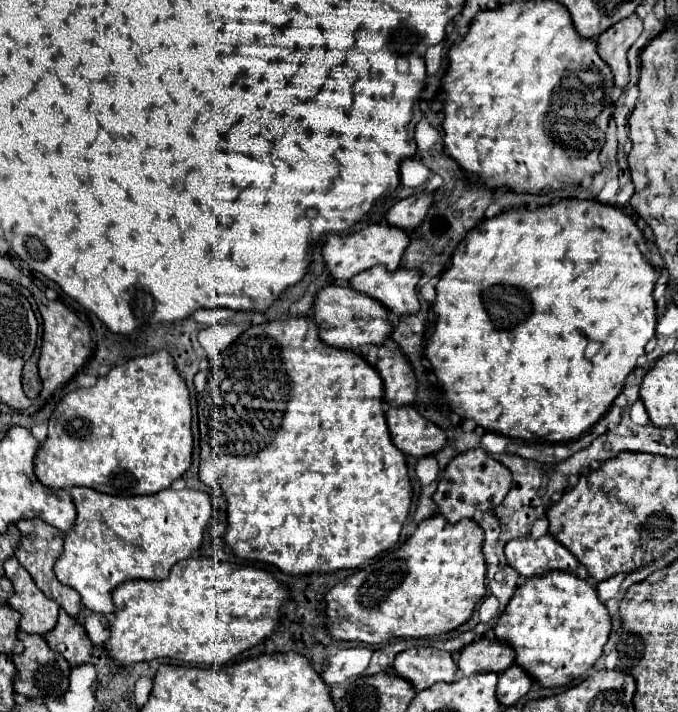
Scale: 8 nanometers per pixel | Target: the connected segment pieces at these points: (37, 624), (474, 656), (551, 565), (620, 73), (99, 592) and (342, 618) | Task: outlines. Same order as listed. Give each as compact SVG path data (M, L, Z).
M16 557L4 563L6 577L14 585L10 605L22 615L20 629L30 635L46 635L58 623L58 603L42 595L28 571L18 563Z
M480 637L460 651L458 667L464 675L474 675L484 671L502 673L514 663L514 659L516 659L516 651L508 647L508 643Z
M530 535L512 539L506 543L504 553L510 567L514 567L524 577L534 577L552 569L576 571L580 565L578 559L550 535L544 535L540 539L534 539Z
M634 13L620 23L612 25L608 31L604 31L598 37L598 51L600 57L612 67L616 87L626 89L628 85L628 75L630 75L630 65L626 59L628 49L634 45L634 41L642 33L642 19Z
M88 487L70 491L78 509L76 525L64 537L64 553L54 571L60 583L76 589L86 609L108 615L116 611L112 591L132 579L166 579L180 559L204 543L214 507L206 491L164 489L142 497L116 497Z
M442 513L424 519L416 533L402 545L380 553L364 563L362 569L340 581L326 593L328 631L334 639L384 643L392 637L432 637L466 623L476 603L486 593L486 559L482 553L484 531L474 519L448 523Z

